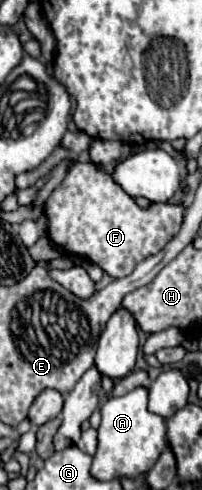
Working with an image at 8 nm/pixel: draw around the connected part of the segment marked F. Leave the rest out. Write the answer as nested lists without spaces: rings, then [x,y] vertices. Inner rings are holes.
[[[73,161],[67,167],[67,175],[61,185],[49,195],[45,203],[45,215],[49,221],[47,235],[61,249],[63,255],[67,253],[73,257],[85,257],[91,263],[99,265],[113,279],[121,279],[133,273],[137,263],[141,263],[143,259],[157,255],[179,233],[185,217],[185,207],[179,203],[153,203],[149,207],[141,207],[111,179],[109,173],[101,171],[93,163]]]

